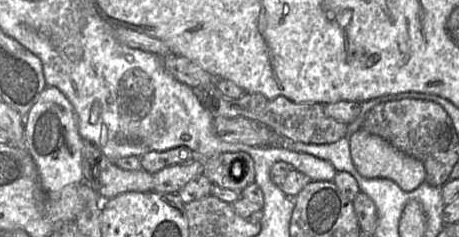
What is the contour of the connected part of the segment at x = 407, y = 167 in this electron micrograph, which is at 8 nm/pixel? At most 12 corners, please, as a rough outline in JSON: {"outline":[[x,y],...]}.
{"outline":[[359,129],[350,154],[366,178],[411,192],[426,182],[422,161]]}

